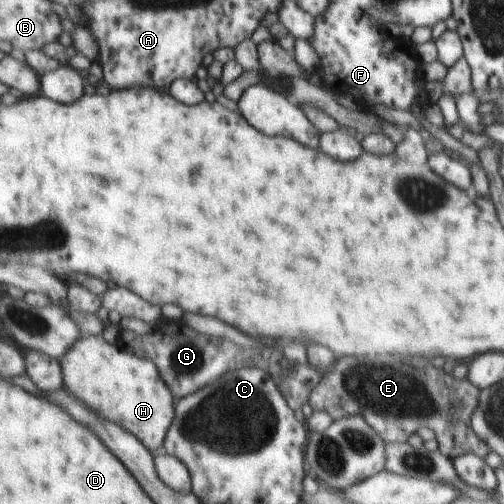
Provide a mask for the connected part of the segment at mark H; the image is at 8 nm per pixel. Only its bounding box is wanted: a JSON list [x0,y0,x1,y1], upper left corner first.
[59,335,175,454]

